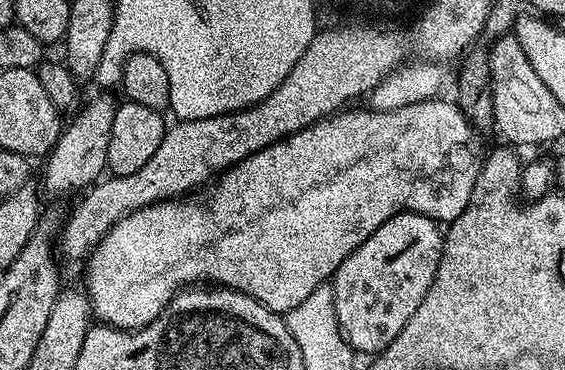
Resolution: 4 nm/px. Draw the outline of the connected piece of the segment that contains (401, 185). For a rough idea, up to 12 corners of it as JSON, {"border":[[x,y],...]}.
{"border":[[458,103],[339,110],[195,198],[122,216],[92,317],[178,292],[293,310],[402,212],[483,171]]}

